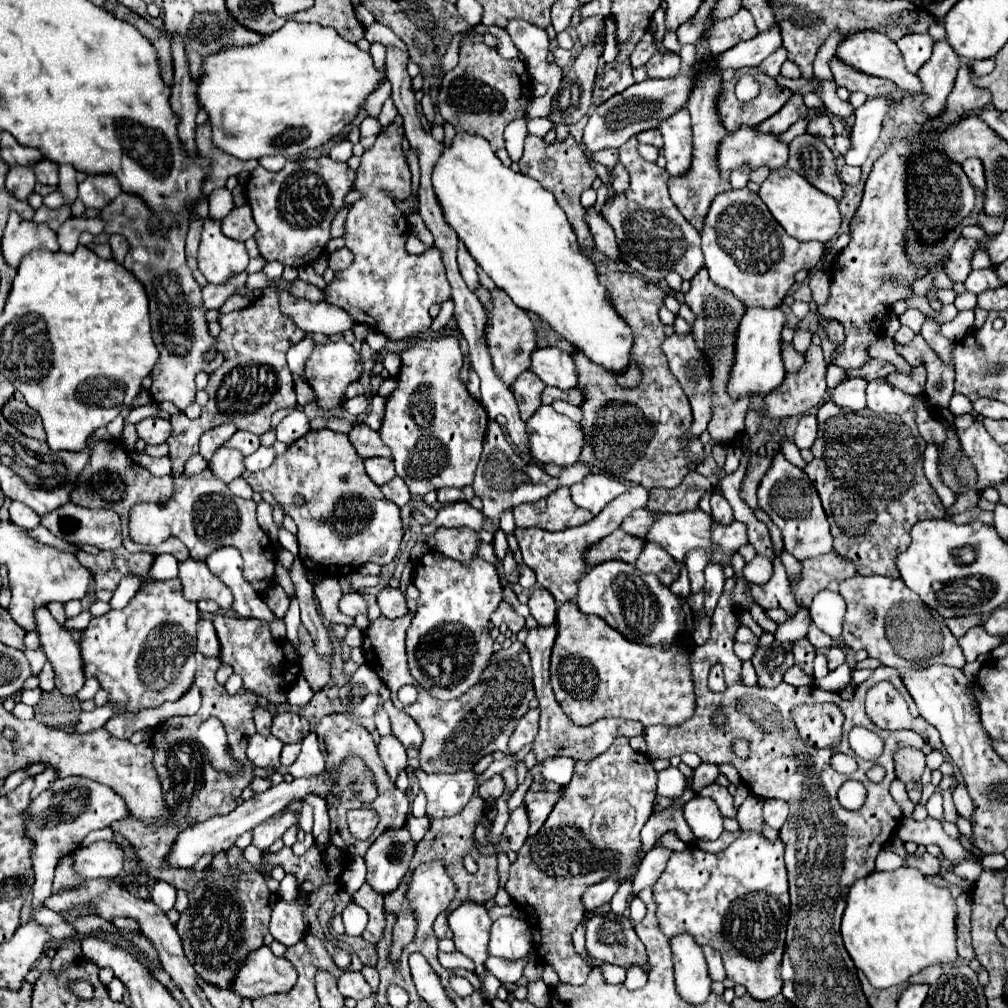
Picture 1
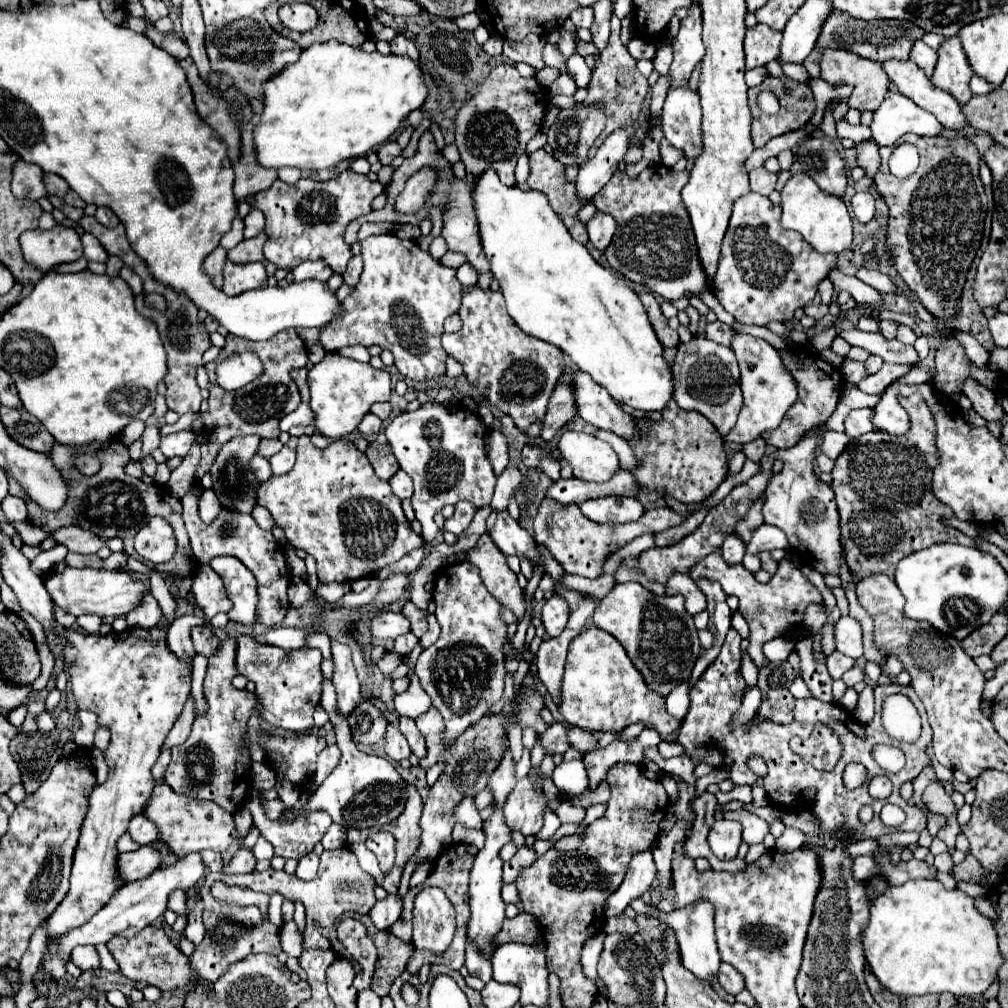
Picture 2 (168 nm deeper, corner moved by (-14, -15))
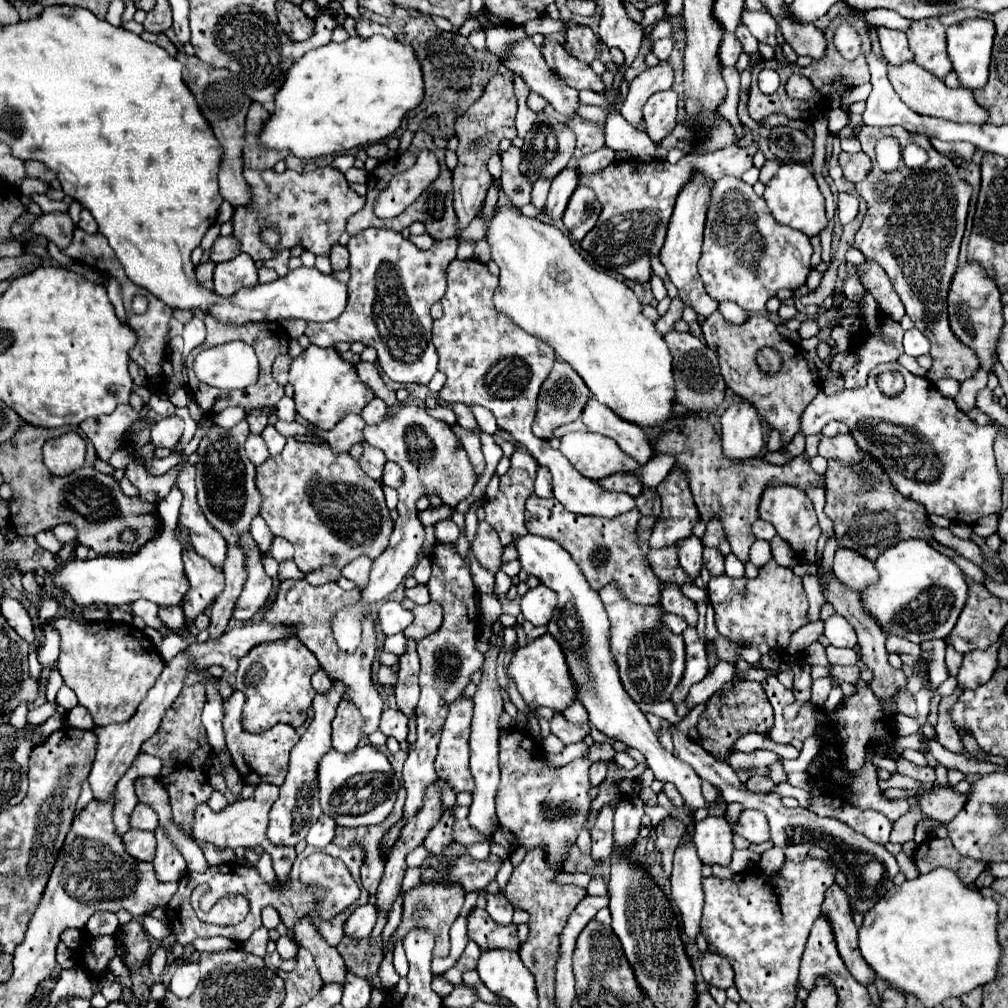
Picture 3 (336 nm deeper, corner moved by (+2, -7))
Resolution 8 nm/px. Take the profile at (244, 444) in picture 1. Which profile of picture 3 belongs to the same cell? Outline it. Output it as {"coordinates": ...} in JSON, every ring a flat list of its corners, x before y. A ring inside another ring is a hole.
{"coordinates":[[260,407,260,409,252,409,248,415,248,425,250,425,250,433,252,435,260,435,264,431,264,427,268,425,268,415,272,413,270,407]]}

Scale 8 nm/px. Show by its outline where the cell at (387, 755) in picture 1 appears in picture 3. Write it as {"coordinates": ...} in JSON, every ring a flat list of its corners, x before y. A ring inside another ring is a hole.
{"coordinates":[[288,579,280,583,276,601,272,607,266,611,266,621,270,623,284,623,288,627,296,627,296,637,306,643,306,647,316,655,324,671,330,675,330,679,342,679,346,683,346,699,352,699,358,707,360,713,364,715,364,733,370,735,378,729,380,723,380,713,382,713,382,697,376,691,372,679,370,679,370,667,376,657,376,633,374,633,374,623,370,617,370,609,364,611,364,631,362,631,362,643,356,649,354,655,344,655,338,647,336,641,332,639,332,631,328,627,328,619,332,617,332,611,338,611,340,607,354,603,360,599,360,591,344,591,338,587,338,583,326,583,320,587,312,587,306,579]]}

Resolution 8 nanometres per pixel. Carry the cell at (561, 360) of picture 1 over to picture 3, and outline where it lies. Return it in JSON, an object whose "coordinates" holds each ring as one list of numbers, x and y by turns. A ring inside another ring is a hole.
{"coordinates":[[500,205,494,209,484,239,490,245,492,261,500,267,500,283,494,291,496,309,526,333,548,343,556,355,584,379,592,393,582,411,582,421,588,431,614,439,618,447,634,457,640,465,648,463,654,451,648,437,642,429,638,429,638,425,656,427,672,415,674,379,672,357,664,343,664,337,640,313,638,297,622,281,590,267,590,263,584,261,574,249,568,235,564,235,560,229,540,219,524,217,514,205]]}

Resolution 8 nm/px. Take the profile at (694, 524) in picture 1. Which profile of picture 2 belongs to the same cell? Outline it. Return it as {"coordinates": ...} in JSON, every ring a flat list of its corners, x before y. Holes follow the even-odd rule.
{"coordinates":[[720,551,710,553,708,557,704,557,700,563,696,563,696,567,690,573,692,579,698,577,708,577,714,579,722,585,726,595,736,595,740,599,740,607,738,611,746,617,748,625,750,625,750,635,748,635,748,655,754,661,754,665,766,667,770,661,764,655,762,647,764,643,776,639,776,637,788,637,788,639,796,639,798,635,802,635,804,631,804,613,806,607,812,603,824,603,820,591,804,577,804,573,790,561,790,559,782,559,778,571,774,573,772,581,768,585,762,585,754,579,754,575,750,571,746,571,742,565,726,565,724,559,720,557]]}

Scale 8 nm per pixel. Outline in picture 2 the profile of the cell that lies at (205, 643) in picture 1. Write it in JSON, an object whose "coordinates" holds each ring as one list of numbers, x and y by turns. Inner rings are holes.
{"coordinates":[[210,625,192,627,190,637,192,637,192,643,194,643,194,647,196,647,196,653,202,653,202,655,206,655,206,657,214,655,216,649,218,649,218,643,220,643,220,641,214,637]]}

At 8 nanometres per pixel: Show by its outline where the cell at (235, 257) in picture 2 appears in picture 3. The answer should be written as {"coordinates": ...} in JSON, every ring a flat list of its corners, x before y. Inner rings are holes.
{"coordinates":[[220,235,210,249,210,259,214,263,222,263,236,257,238,253,240,253,240,241,234,235,228,235,228,237]]}

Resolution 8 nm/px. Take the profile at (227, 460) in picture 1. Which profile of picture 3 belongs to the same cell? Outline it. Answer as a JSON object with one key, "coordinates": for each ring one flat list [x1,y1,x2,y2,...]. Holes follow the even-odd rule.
{"coordinates":[[248,435,248,439,246,439,246,455,256,467,262,465,270,457,268,449,264,447,264,441,260,439,260,435]]}

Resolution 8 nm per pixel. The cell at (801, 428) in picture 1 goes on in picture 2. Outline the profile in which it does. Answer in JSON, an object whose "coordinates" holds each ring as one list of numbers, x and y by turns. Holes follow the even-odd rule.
{"coordinates":[[828,431,824,435,824,441,820,445,820,451,824,455,828,455,830,459,836,459,840,457,840,453,844,453,844,449,850,445,850,437,846,433,836,433,836,431]]}

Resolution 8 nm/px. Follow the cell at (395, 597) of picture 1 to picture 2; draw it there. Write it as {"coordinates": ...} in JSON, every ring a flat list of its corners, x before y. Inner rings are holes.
{"coordinates":[[408,601,408,603,404,605,402,613,410,619,410,623,412,623,412,633,414,633,416,637,422,637,422,635,428,631,426,613,424,613,422,609,418,609,414,603,410,603,410,601]]}

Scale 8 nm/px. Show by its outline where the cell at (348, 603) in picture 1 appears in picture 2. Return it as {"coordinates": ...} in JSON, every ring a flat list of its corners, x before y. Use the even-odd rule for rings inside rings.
{"coordinates":[[384,611,378,613,372,619,372,635,374,637,400,637,404,633,410,631,410,623,402,613,392,613,392,611]]}

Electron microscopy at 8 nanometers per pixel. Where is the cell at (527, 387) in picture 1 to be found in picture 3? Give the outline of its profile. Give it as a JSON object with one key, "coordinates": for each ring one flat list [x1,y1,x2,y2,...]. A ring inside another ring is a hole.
{"coordinates":[[556,361,552,373,548,375,548,379,544,381,542,389,540,389,540,397,538,397,538,411,536,411,536,419,532,425,532,431,536,437,540,439,548,439,550,433,564,425,564,423,572,423,580,417,580,411,584,409,584,401,590,397,590,391,586,387,586,383,582,383,580,375,564,361],[554,393,560,393,560,397,556,399]]}

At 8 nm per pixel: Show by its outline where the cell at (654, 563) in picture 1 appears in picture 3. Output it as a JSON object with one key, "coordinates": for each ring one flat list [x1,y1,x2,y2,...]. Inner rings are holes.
{"coordinates":[[664,583,660,605,662,605,668,613,682,615,682,617,688,621,688,625,696,625,696,621,698,621,696,603,690,601,690,599,680,591,680,585,676,585,676,583]]}

